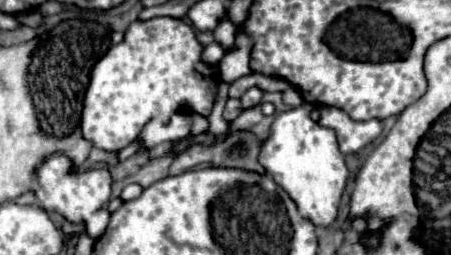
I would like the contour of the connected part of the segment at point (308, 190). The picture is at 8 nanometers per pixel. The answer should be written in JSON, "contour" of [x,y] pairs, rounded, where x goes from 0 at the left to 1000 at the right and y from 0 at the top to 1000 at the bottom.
{"contour":[[[685,404],[623,443],[601,498],[601,529],[579,584],[574,631],[605,694],[605,710],[614,710],[659,796],[672,851],[690,859],[698,882],[734,882],[747,851],[774,663],[761,624],[765,608],[747,576],[738,506],[707,490],[685,459],[685,443]]]}

